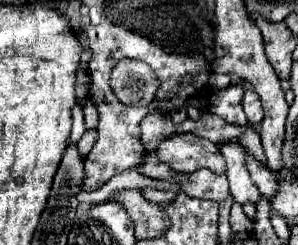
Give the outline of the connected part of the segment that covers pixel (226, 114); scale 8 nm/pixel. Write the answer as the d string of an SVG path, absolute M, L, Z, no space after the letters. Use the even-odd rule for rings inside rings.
M235 84L225 90L215 90L209 96L209 112L217 114L219 118L225 118L227 122L233 122L235 126L247 126L247 118L241 108L243 92L245 90Z

